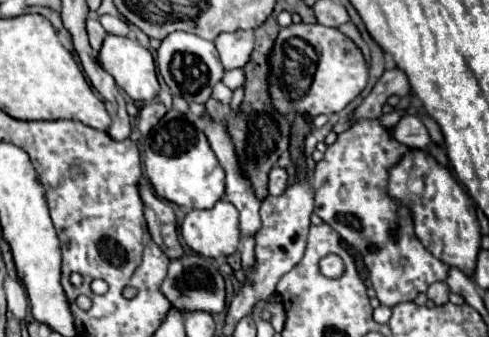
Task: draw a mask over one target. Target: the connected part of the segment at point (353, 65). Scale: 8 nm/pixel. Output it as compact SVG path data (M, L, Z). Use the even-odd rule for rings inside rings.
M291 23L289 27L279 31L275 45L271 49L275 49L275 53L283 53L283 45L287 45L287 41L291 41L291 37L299 37L299 41L307 41L307 45L311 45L311 49L315 49L315 53L319 53L319 61L315 61L315 77L311 77L311 85L307 85L307 93L303 93L303 97L299 97L299 101L295 101L295 109L299 109L299 115L309 115L311 119L315 119L321 113L325 113L325 115L337 113L337 111L345 109L365 89L369 71L367 71L363 53L339 29L331 29L331 27L325 27L319 23L315 23L315 25Z

